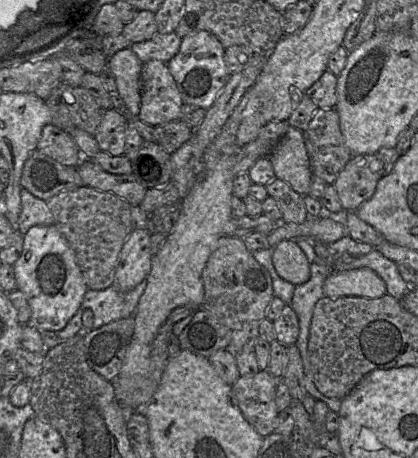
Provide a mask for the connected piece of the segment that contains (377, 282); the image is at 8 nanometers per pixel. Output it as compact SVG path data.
M363 267L333 272L324 282L325 297L379 298L387 293L384 280L372 269Z

